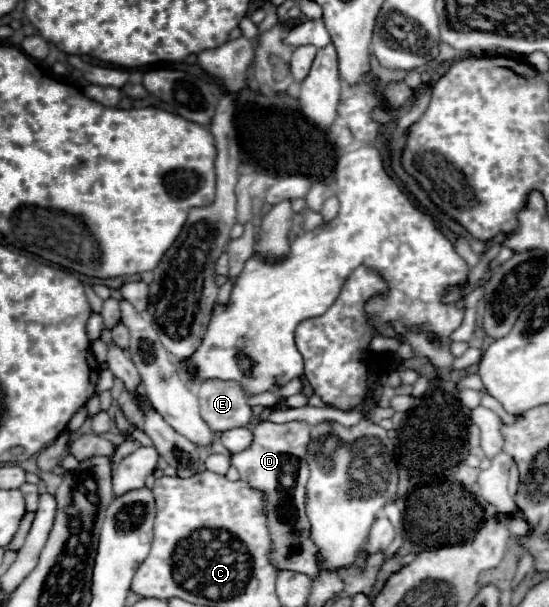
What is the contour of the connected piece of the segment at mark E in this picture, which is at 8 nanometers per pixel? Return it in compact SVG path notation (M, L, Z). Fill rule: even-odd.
M206 379L198 391L200 415L212 431L228 431L246 427L252 419L252 407L246 403L246 393L236 381Z

